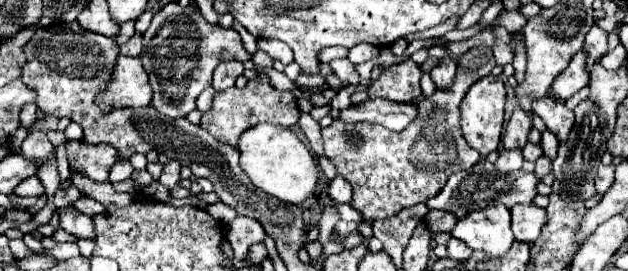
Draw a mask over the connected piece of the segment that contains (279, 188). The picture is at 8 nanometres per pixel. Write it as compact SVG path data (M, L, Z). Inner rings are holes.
M258 123L246 129L238 139L240 165L252 179L252 183L286 203L300 205L304 199L316 193L318 165L310 149L296 137L294 131L274 123Z

